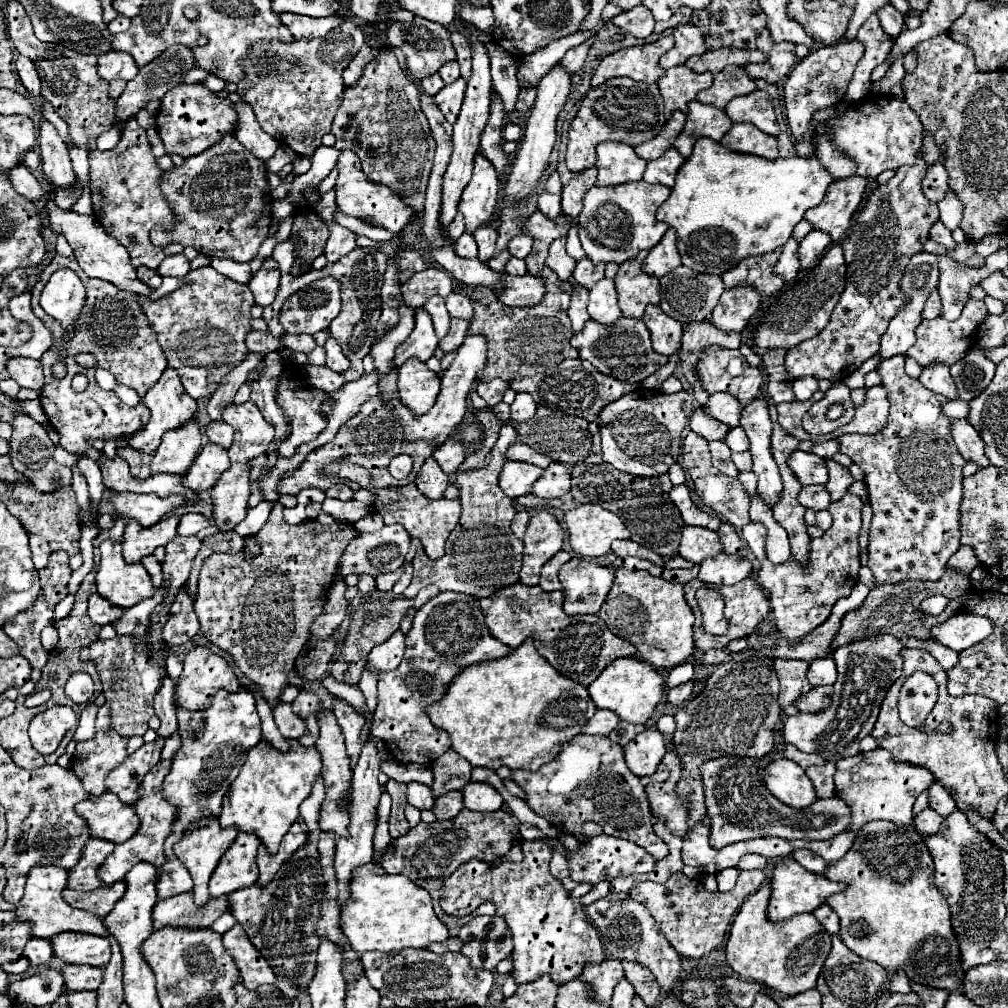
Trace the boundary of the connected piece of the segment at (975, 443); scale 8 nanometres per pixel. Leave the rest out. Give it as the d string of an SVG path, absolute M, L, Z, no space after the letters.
M966 418L952 420L950 432L952 432L954 444L956 444L958 452L964 456L964 460L974 460L978 466L988 464L988 458L984 456L984 442Z

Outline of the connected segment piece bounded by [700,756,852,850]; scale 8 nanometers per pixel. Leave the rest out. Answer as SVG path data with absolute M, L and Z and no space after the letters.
M722 756L716 760L708 760L706 764L702 764L700 774L706 794L706 810L712 818L709 837L712 848L719 850L742 838L764 836L776 836L784 840L830 840L850 826L852 812L848 804L838 796L816 800L812 806L802 810L786 808L764 786L764 776L752 758Z

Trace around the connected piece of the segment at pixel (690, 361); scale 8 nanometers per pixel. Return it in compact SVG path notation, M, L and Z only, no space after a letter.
M692 322L686 326L684 336L682 336L682 348L680 348L680 364L684 370L684 376L694 392L694 398L698 404L706 404L710 394L702 388L700 378L696 374L696 364L700 360L700 354L708 350L710 346L720 346L720 348L740 348L740 334L730 332L718 332L708 322Z

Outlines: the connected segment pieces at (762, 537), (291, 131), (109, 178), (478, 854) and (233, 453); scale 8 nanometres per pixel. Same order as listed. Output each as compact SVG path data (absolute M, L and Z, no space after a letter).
M846 492L842 500L830 502L828 512L832 514L834 522L820 538L810 540L810 552L808 560L800 564L794 556L784 564L772 564L766 558L766 526L760 522L748 522L740 536L746 540L750 550L754 552L756 560L760 562L760 570L756 574L756 582L770 594L772 614L778 632L788 642L800 642L804 640L812 630L816 630L820 624L824 624L832 612L834 602L840 596L850 594L852 586L858 580L860 570L860 550L858 550L858 530L860 530L860 510L862 500Z
M344 20L344 24L330 30L326 36L312 40L254 44L244 64L246 78L238 84L238 94L254 108L256 120L264 132L298 154L312 156L322 136L330 132L334 112L342 100L342 72L362 44L364 34L352 20Z
M136 116L126 122L122 138L112 150L92 150L88 152L88 160L94 216L106 228L106 232L130 252L134 268L144 264L156 270L166 254L164 248L150 240L150 232L154 226L162 226L166 230L174 228L174 212L162 194L162 170L156 164L146 130L136 122Z
M462 808L460 814L452 820L442 820L442 822L418 822L416 826L412 826L404 836L394 838L384 856L382 856L382 868L388 874L404 874L408 876L414 884L418 884L420 888L426 888L434 900L434 912L436 916L448 926L452 936L458 936L458 930L472 920L474 914L468 916L448 916L440 904L440 886L446 876L450 876L454 872L454 868L458 868L458 864L464 864L470 858L480 858L486 862L494 862L494 860L522 860L522 848L520 842L516 842L516 826L514 820L510 816L510 812L506 810L496 810L494 814L480 814L480 812L470 812L468 808Z
M246 402L246 404L230 404L224 410L224 422L228 422L234 428L234 442L228 448L228 456L230 456L230 470L226 470L222 474L222 480L218 480L218 484L214 484L212 488L212 504L214 504L214 522L216 526L224 532L224 530L232 530L240 520L244 520L246 516L246 502L250 496L250 458L256 458L260 454L264 454L270 446L270 442L274 440L274 426L268 424L260 410L256 408L254 402Z

